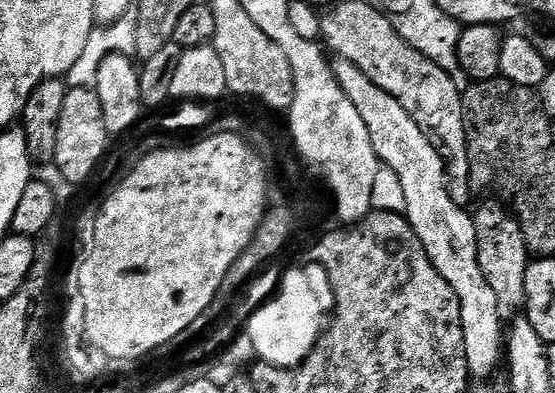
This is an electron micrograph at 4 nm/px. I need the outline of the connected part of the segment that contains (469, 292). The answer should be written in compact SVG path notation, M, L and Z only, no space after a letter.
M338 59L332 61L332 66L335 78L339 78L339 86L343 86L343 94L355 102L355 110L359 110L359 115L363 117L378 161L399 174L403 195L407 197L404 215L409 225L415 234L419 234L419 242L423 242L435 270L443 274L459 298L470 377L491 375L497 363L503 360L503 318L499 314L495 290L487 286L487 278L483 278L483 270L479 270L473 216L465 213L462 205L451 202L447 190L449 177L445 174L443 158L435 150L427 133L419 130L400 102L391 98L387 90L379 90L379 86L375 86L375 82L371 82L371 78L359 70L359 66L351 66L351 62Z

